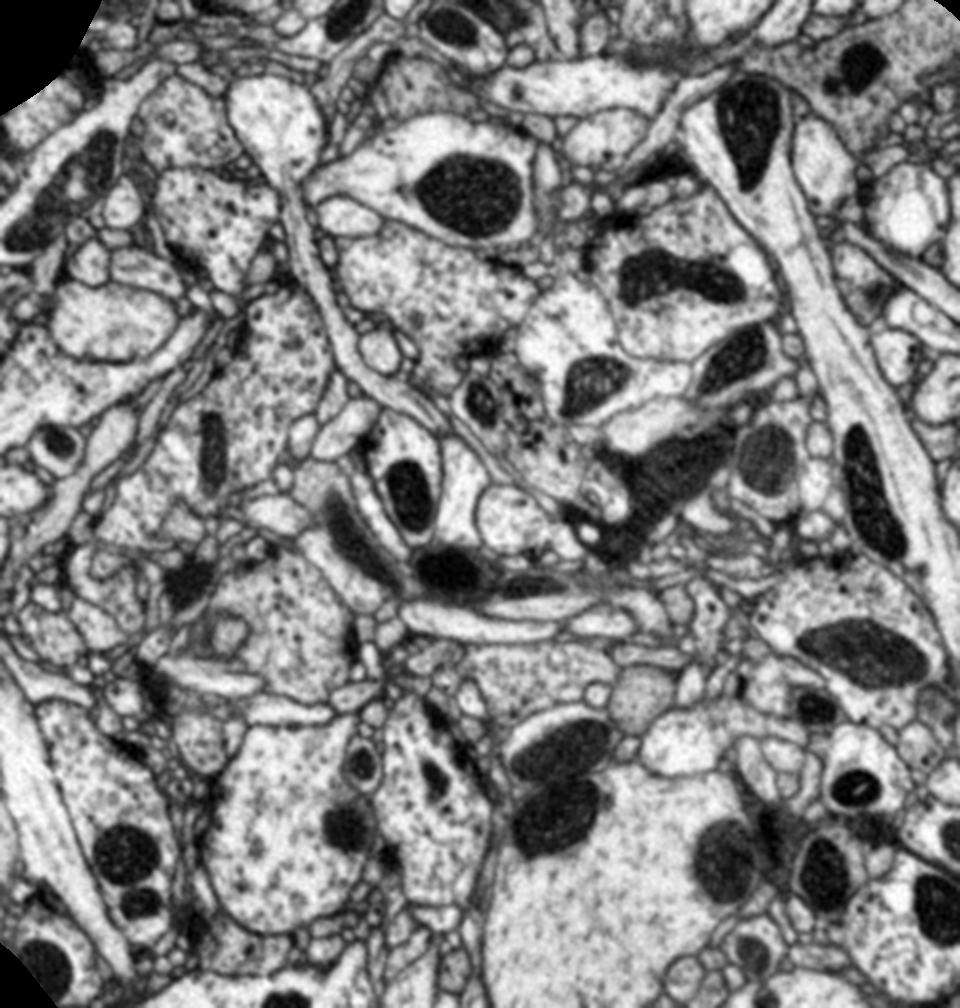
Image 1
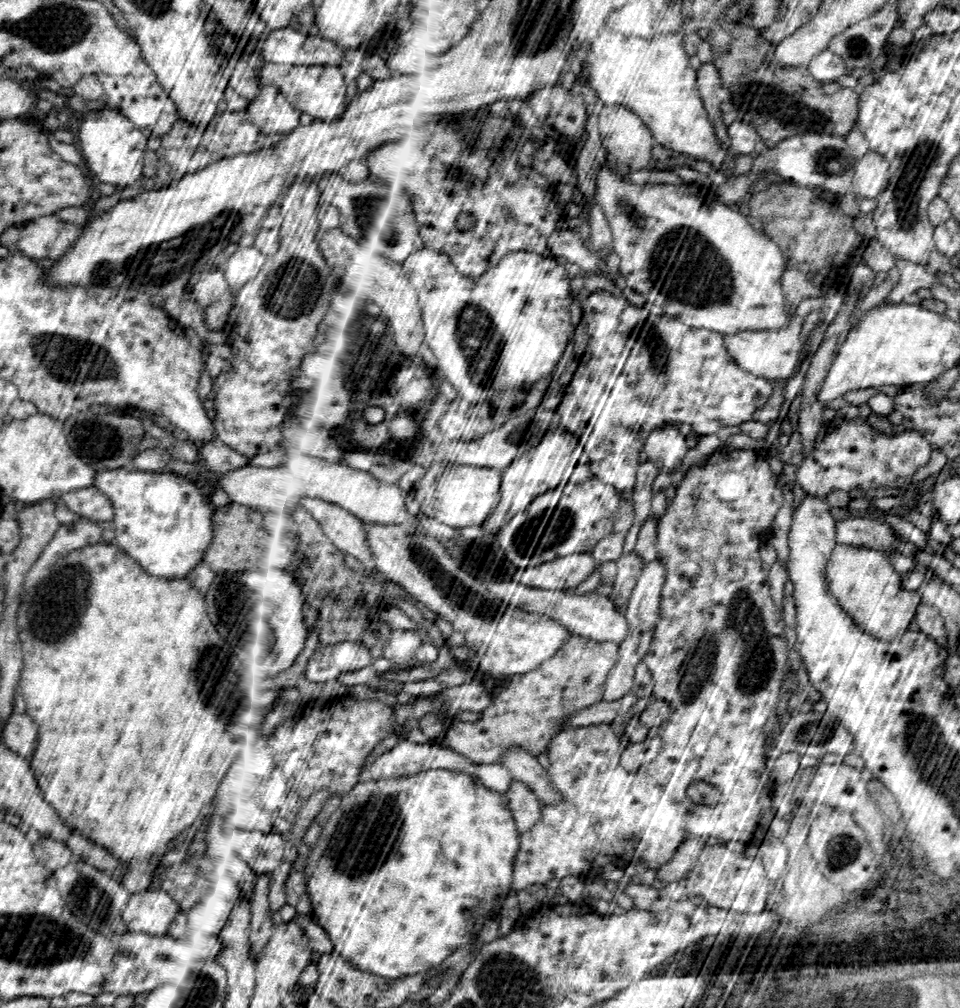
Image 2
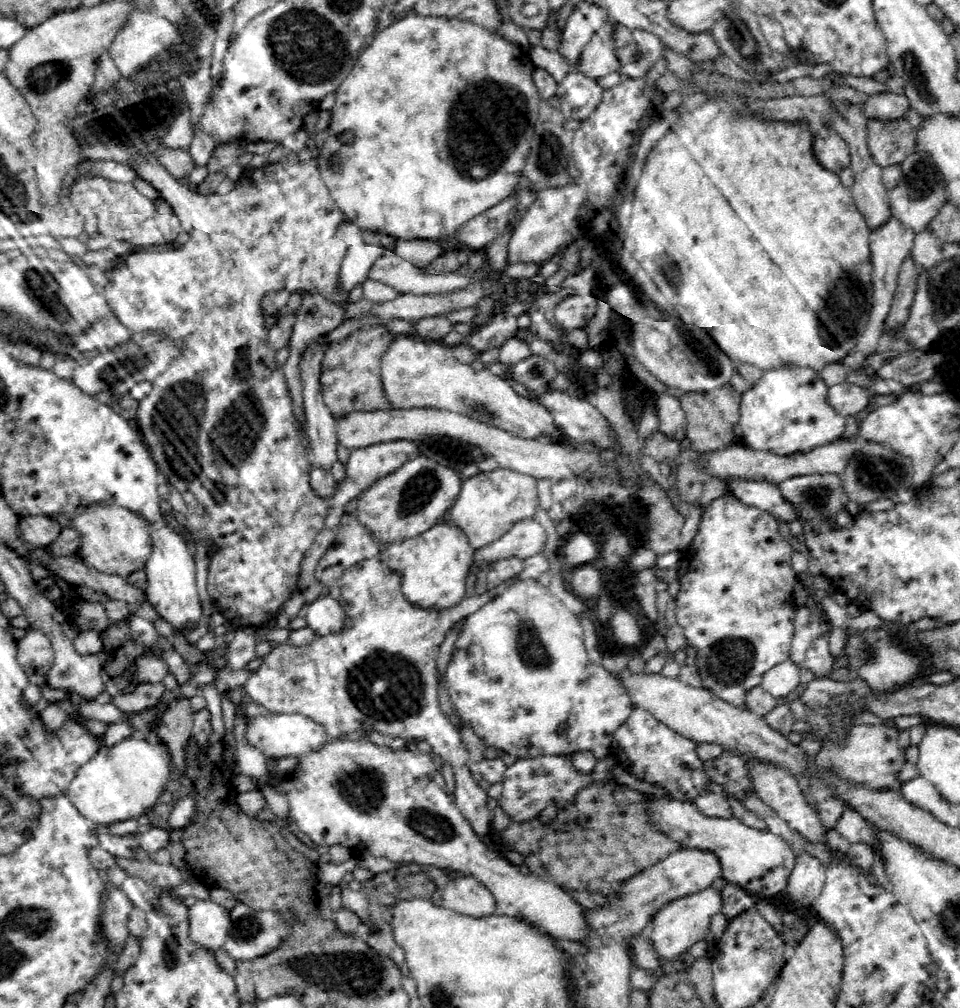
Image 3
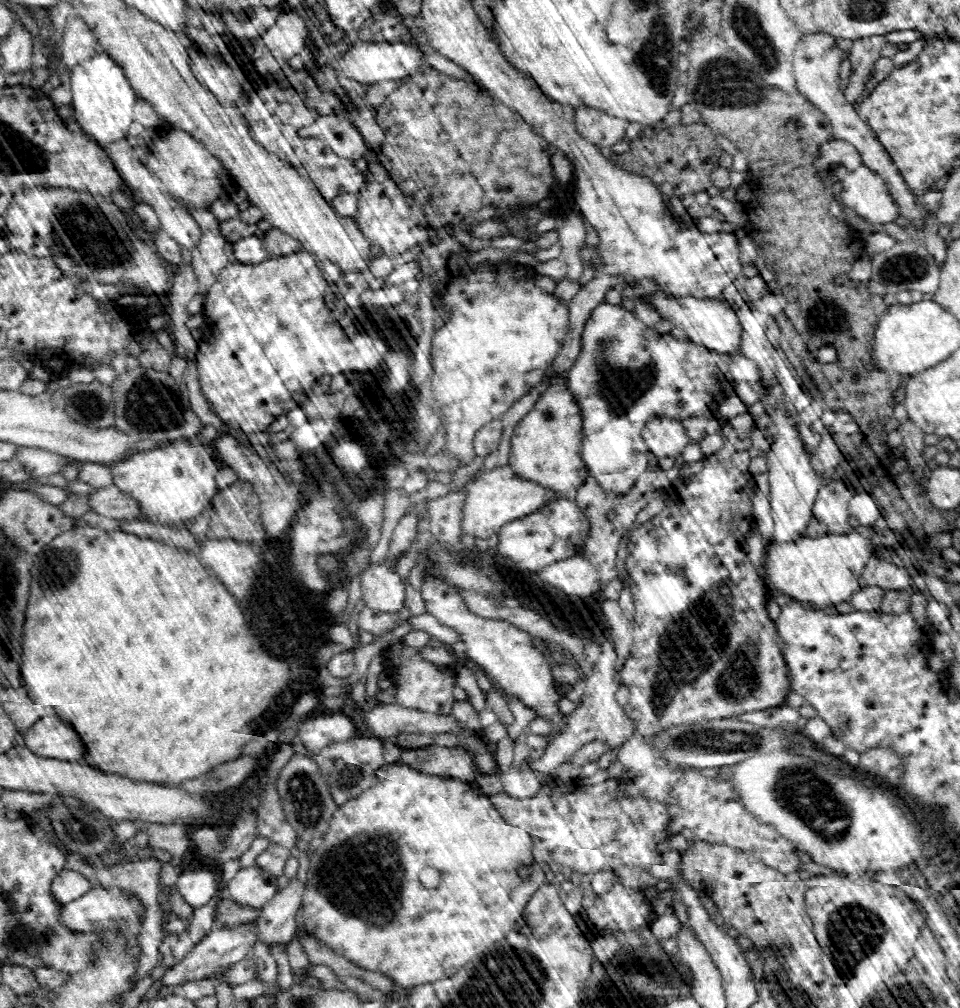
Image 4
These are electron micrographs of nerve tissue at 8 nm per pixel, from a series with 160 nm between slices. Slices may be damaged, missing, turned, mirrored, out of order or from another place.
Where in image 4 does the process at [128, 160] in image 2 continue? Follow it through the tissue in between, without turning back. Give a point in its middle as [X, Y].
[102, 100]

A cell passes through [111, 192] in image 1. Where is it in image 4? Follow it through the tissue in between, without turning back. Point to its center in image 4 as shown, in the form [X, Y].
[946, 490]

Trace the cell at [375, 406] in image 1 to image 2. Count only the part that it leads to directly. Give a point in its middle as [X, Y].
[630, 567]

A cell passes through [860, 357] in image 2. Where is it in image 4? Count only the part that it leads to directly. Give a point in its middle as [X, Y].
[910, 338]

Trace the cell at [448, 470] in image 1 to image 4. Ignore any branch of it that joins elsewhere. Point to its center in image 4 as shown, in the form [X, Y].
[545, 449]

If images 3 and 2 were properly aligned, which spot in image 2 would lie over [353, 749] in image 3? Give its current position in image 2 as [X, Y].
[683, 304]

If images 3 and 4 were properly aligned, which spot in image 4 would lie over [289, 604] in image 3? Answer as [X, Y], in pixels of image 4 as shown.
[690, 466]

